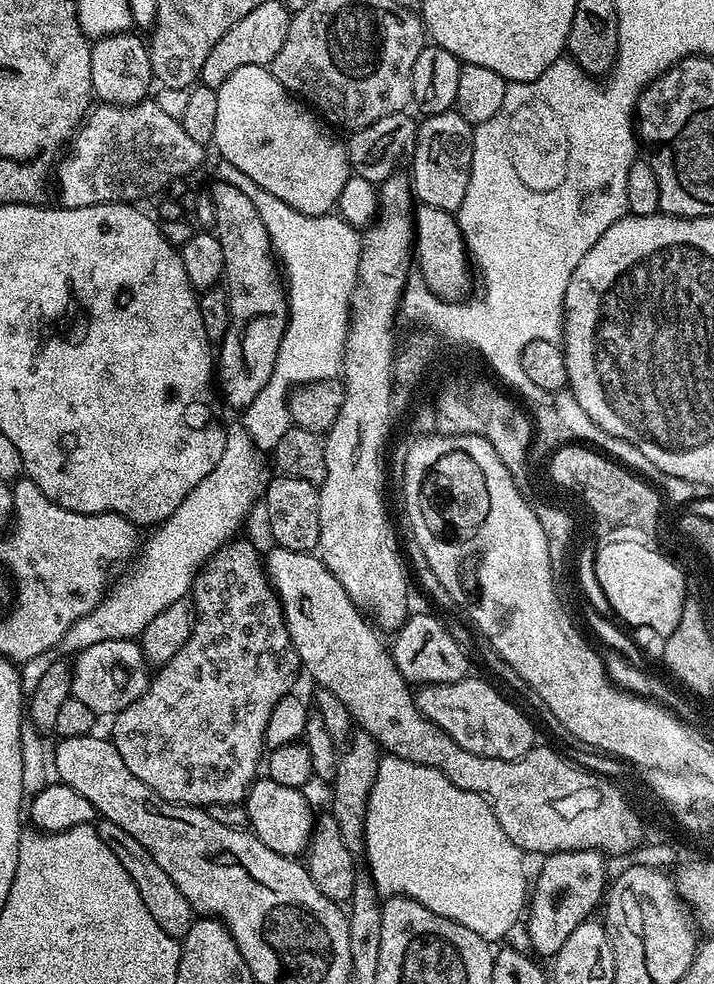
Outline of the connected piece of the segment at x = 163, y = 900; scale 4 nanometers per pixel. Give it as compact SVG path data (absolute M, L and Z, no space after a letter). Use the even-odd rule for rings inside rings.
M100 818L95 821L94 827L98 838L102 838L102 842L106 842L106 846L110 846L110 850L114 850L114 858L118 858L118 862L122 862L122 866L130 874L134 886L138 886L138 894L142 894L142 902L146 902L146 910L150 910L154 922L158 922L158 926L162 926L162 930L166 930L166 934L177 938L182 938L188 933L194 919L190 902L186 902L186 898L182 898L182 890L178 890L178 886L174 886L170 874L166 874L166 870L162 870L162 866L158 866L158 862L154 862L150 850L146 850L146 846L142 846L142 842L138 842L138 838L130 838L130 834L126 834L126 830L122 830L122 826L114 826L114 822Z

